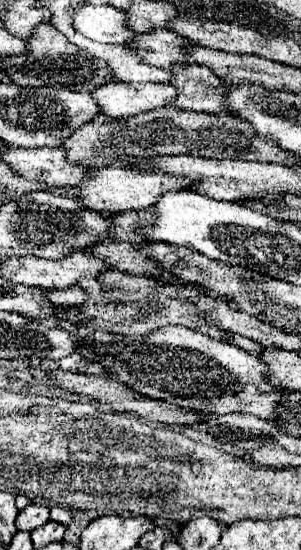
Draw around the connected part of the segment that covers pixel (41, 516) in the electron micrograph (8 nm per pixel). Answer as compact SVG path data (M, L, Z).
M28 504L24 510L20 510L20 514L16 518L16 528L32 532L46 522L48 522L48 508L38 506L38 504Z

